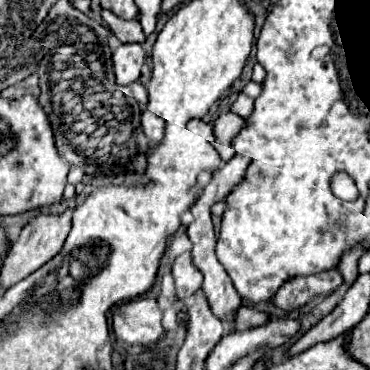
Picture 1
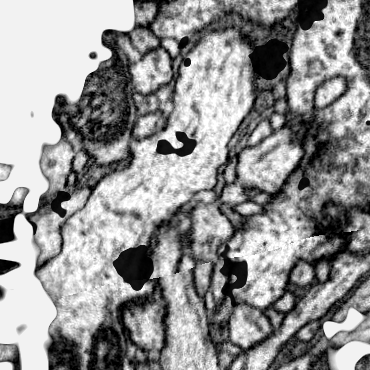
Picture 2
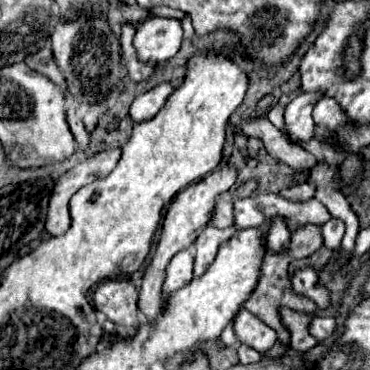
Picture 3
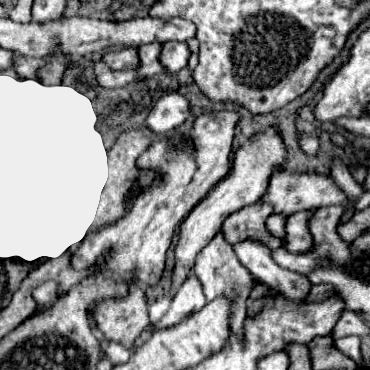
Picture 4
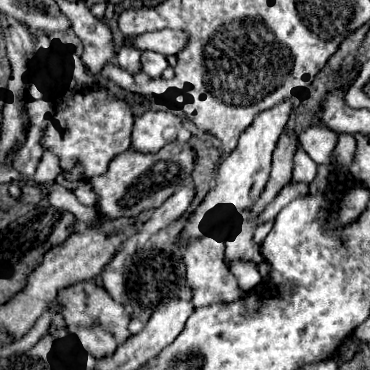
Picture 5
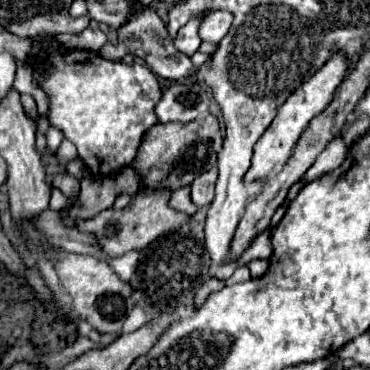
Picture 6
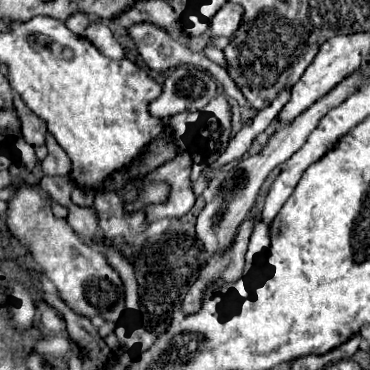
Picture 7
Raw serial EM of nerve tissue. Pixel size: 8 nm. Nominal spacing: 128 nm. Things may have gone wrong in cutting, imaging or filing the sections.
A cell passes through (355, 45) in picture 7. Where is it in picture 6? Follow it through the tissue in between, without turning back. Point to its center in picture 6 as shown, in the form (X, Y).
(275, 147)

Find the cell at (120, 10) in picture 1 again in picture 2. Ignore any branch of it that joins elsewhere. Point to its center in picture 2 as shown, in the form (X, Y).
(141, 15)

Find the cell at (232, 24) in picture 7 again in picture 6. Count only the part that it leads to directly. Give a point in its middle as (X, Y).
(214, 27)

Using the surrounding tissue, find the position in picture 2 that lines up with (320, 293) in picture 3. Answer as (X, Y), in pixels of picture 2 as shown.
(327, 302)

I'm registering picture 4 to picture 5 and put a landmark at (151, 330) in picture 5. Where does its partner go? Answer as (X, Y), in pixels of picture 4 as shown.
(164, 318)

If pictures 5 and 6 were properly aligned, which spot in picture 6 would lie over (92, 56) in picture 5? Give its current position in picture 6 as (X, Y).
(122, 41)

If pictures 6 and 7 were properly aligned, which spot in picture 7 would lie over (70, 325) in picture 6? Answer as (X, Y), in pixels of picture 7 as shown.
(66, 320)

